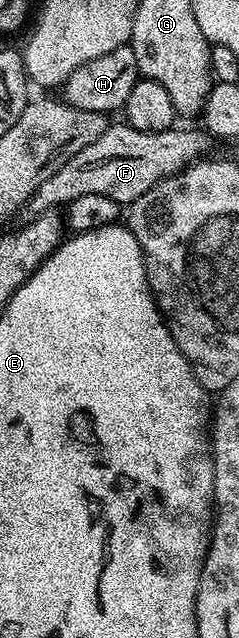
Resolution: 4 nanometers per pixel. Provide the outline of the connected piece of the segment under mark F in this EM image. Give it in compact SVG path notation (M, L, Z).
M125 122L111 123L92 146L84 146L80 154L68 158L52 178L38 187L26 204L25 215L30 218L42 216L71 204L83 194L104 194L120 206L129 206L152 190L152 186L190 167L205 153L202 151L212 143L211 137L205 131L197 131L185 132L181 126L175 126L163 132L145 132Z

